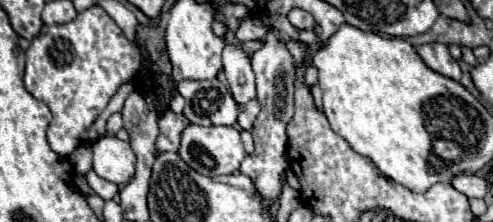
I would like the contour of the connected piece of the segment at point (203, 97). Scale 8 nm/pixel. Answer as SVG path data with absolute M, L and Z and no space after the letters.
M218 78L212 80L182 80L178 92L184 96L184 116L198 126L234 126L238 106L228 92L228 86Z

